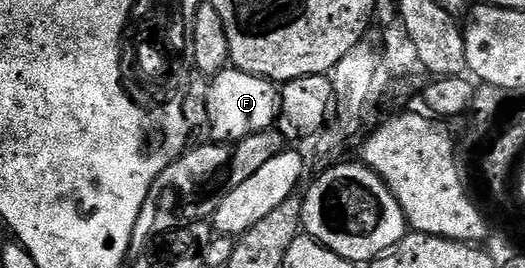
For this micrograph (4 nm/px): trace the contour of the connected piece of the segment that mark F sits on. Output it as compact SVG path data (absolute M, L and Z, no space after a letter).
M234 68L222 70L208 82L211 83L207 86L207 122L216 143L238 144L243 138L276 125L281 114L281 94L276 83Z

